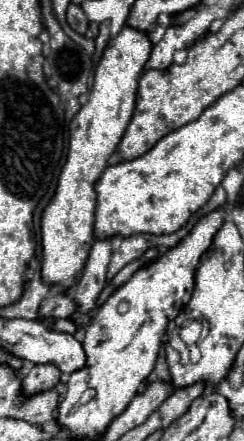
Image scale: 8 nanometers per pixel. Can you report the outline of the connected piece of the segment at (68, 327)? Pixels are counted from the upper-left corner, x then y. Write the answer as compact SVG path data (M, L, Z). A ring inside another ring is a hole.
M56 319L52 325L48 325L48 329L52 331L60 331L60 333L76 333L76 325L70 319Z

